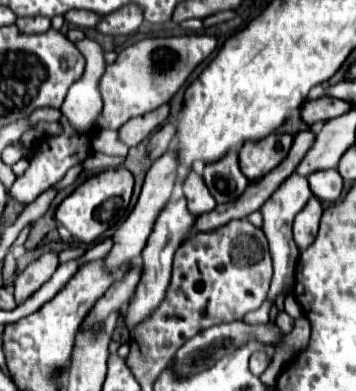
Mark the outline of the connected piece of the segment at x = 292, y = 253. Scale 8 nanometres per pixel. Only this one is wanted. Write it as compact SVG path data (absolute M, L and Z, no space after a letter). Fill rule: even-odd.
M291 175L291 179L283 181L283 187L279 187L279 191L275 191L275 195L271 195L271 199L261 207L261 215L263 215L263 231L267 235L269 241L269 249L271 249L271 258L273 263L273 276L269 288L269 299L275 301L277 295L287 295L290 293L290 287L295 280L295 269L299 259L300 252L291 237L291 225L295 215L305 207L305 203L311 197L311 189L307 179L303 179L303 175Z

